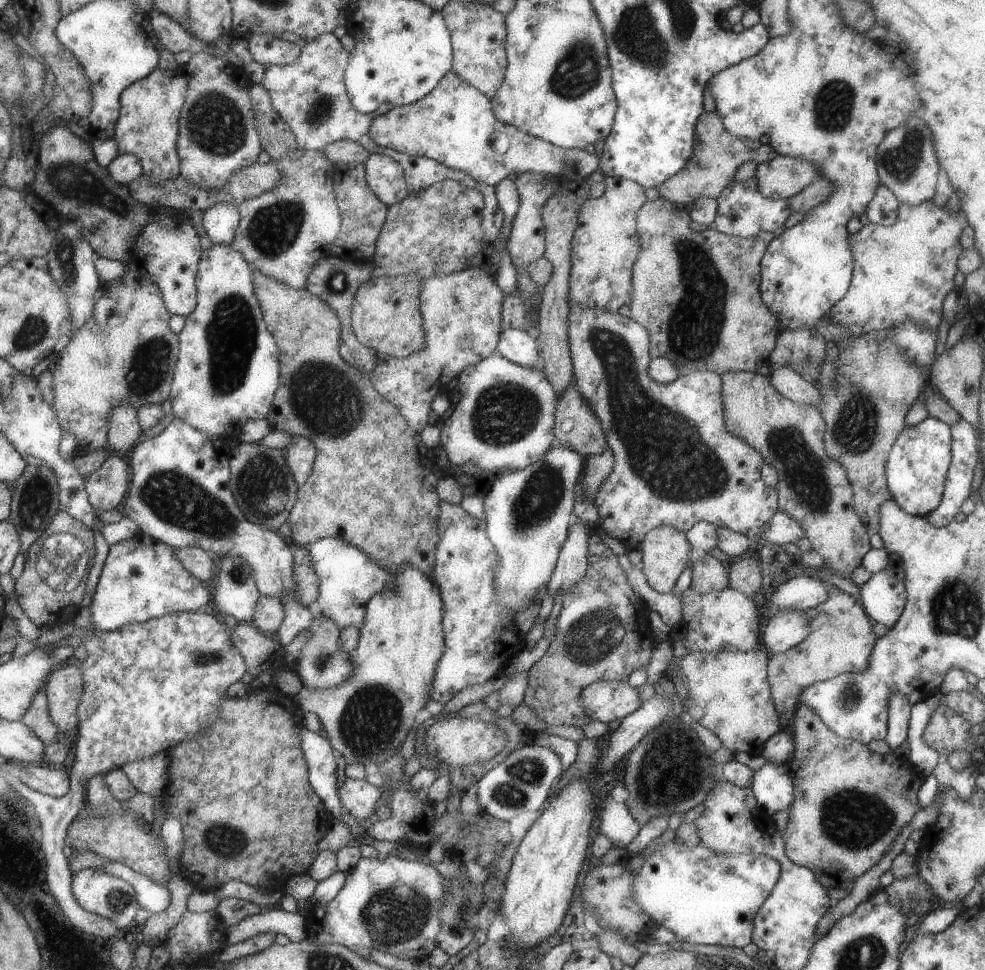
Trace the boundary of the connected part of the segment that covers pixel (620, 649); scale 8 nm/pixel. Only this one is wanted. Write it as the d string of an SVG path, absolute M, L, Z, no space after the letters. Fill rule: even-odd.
M589 528L588 534L596 534L593 536L595 540L589 540L591 546L586 552L587 559L587 568L585 569L584 576L579 579L579 582L576 582L573 586L570 586L566 590L565 594L562 596L562 605L560 606L560 611L554 623L554 638L550 641L546 652L531 665L528 670L528 683L526 684L526 689L524 690L524 697L522 698L523 702L527 706L533 707L533 711L541 722L545 722L548 726L555 724L557 726L583 726L592 720L587 716L587 713L582 709L582 706L578 703L578 694L582 691L583 687L589 686L589 684L594 683L595 681L625 681L626 678L639 666L643 666L644 663L647 663L650 656L651 650L655 648L656 640L653 636L651 629L649 629L649 624L647 623L647 613L649 610L645 606L641 598L637 598L631 591L631 585L627 583L625 574L623 570L619 567L619 555L615 554L615 548L611 548L611 544L607 544L607 540L603 540L604 534L601 533L596 528Z

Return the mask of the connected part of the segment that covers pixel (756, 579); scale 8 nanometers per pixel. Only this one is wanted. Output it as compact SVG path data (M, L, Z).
M748 554L741 560L733 562L728 569L728 586L737 589L744 595L751 596L761 586L761 571L759 563Z

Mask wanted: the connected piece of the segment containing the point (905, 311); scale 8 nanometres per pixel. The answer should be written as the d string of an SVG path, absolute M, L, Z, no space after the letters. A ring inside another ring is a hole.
M929 200L918 205L899 203L896 221L891 226L869 223L857 233L848 234L853 256L853 274L846 294L826 312L828 319L833 324L844 327L851 337L860 337L867 331L890 329L905 321L915 321L930 331L937 331L943 299L953 289L955 260L958 260L961 250L957 236L965 226L967 219L963 212L947 214L945 206L940 207Z

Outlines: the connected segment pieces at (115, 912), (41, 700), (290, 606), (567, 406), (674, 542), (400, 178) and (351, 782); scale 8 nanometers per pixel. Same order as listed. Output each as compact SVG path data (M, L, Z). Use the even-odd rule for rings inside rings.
M89 867L76 872L72 882L72 891L77 902L85 910L108 918L118 928L120 935L134 924L135 916L141 907L140 902L137 902L135 888L128 881L111 876L101 867Z
M46 689L38 692L34 698L34 703L30 706L30 710L23 715L22 721L48 745L57 742L57 734L60 730L53 722L50 713L48 694Z
M290 595L281 596L283 607L283 620L277 630L277 637L282 646L289 644L292 639L301 631L308 628L315 620L309 610L299 604Z
M574 382L557 398L553 431L554 444L574 449L581 456L600 453L608 447L598 417L576 391Z
M661 525L647 532L639 544L642 552L640 570L646 583L658 593L671 592L687 564L689 544L685 535L671 525Z
M369 153L364 162L366 184L383 204L399 203L406 198L405 173L398 161L377 153Z
M346 778L338 790L340 803L357 820L366 819L371 815L380 793L380 787L373 786L364 779Z

